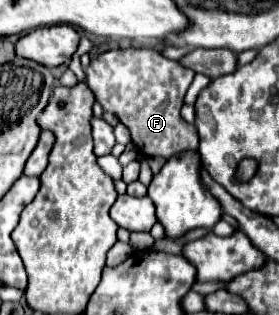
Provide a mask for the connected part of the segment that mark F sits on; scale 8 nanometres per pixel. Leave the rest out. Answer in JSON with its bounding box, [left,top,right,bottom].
[87,49,199,157]

